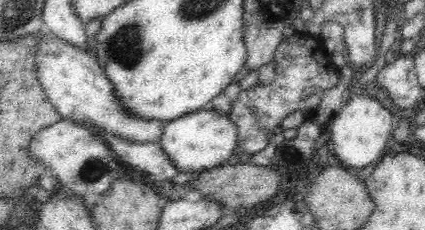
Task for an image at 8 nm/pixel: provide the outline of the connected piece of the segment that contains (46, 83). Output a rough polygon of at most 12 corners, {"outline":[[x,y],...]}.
{"outline":[[59,38],[36,69],[62,119],[161,144],[165,123],[119,101],[105,69]]}

